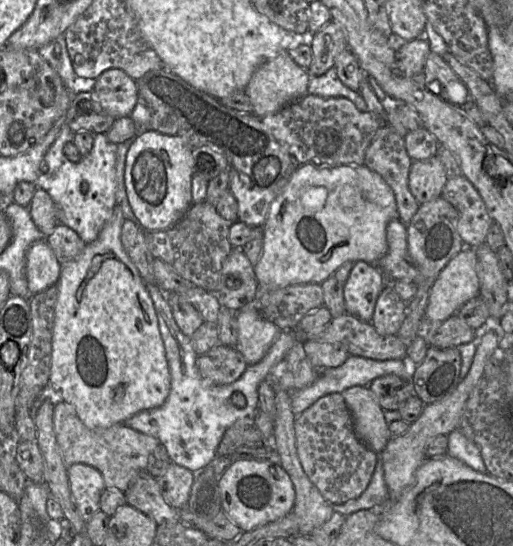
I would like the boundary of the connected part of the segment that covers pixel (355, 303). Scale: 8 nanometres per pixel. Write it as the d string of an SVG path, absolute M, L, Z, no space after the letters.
M356 261L343 287L346 313L371 322L377 298L384 288L382 271L376 265Z

